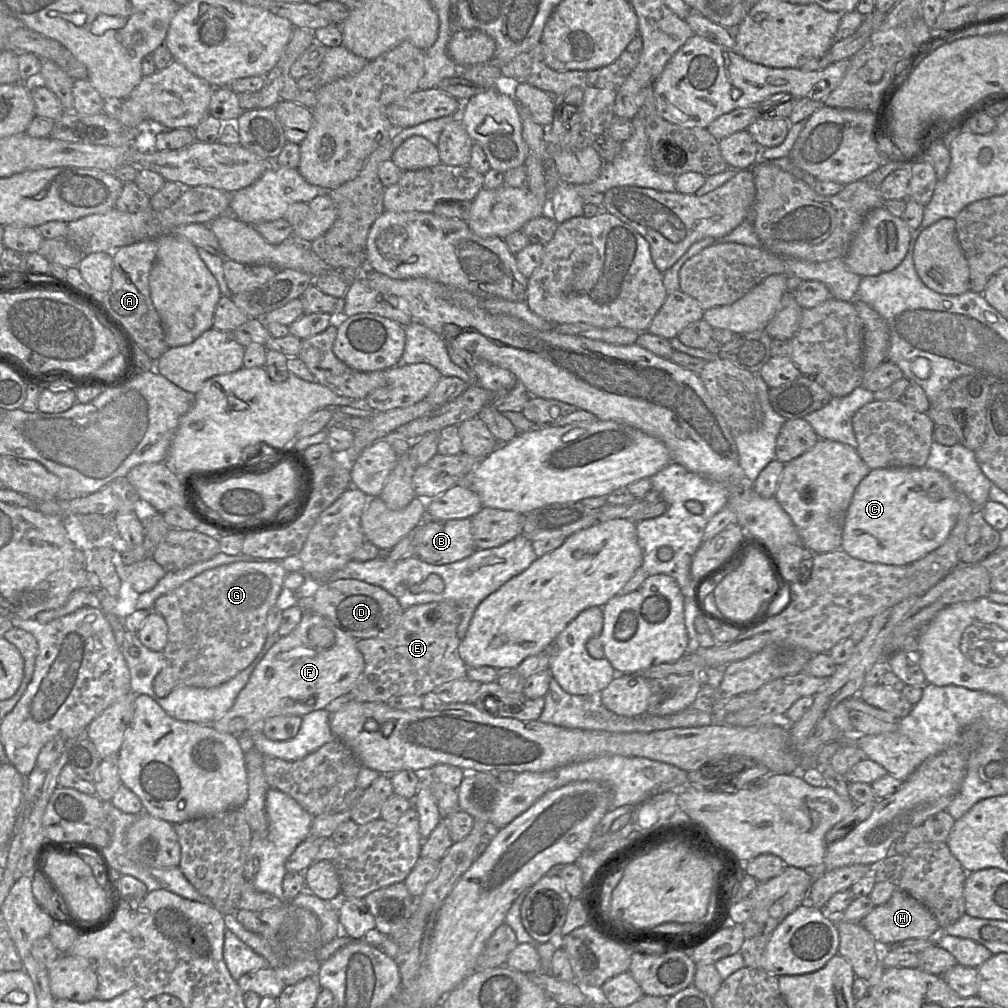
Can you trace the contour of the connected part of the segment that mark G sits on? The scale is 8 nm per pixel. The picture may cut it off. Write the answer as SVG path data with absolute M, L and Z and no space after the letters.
M275 560L239 561L206 570L159 597L154 603L153 611L164 618L168 635L163 649L165 666L153 682L155 694L163 698L179 686L216 687L247 668L266 642L268 634L265 623L268 612L285 601L283 582L287 573Z

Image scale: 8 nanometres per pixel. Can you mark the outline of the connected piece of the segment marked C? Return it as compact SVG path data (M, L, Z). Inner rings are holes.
M926 467L870 470L853 493L840 549L867 562L911 564L941 546L949 536L960 510L958 493L946 475Z

